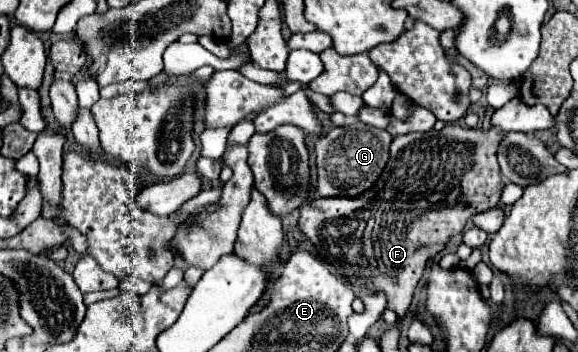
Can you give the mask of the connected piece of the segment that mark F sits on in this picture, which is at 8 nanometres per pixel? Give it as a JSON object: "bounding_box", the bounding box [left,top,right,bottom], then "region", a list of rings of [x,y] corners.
{"bounding_box":[297,122,505,318],"region":[[[457,122],[445,124],[439,132],[429,130],[395,136],[389,150],[391,158],[373,188],[353,198],[315,198],[307,206],[301,206],[297,226],[311,240],[319,256],[349,280],[349,284],[363,292],[383,292],[387,296],[387,308],[403,318],[411,304],[415,286],[423,276],[425,264],[445,248],[445,242],[451,236],[463,230],[471,216],[499,204],[501,188],[505,186],[497,164],[499,140],[501,134],[497,128],[483,132],[463,128]]]}

